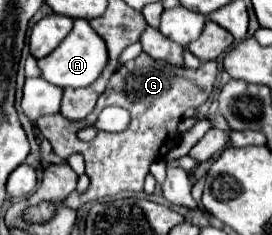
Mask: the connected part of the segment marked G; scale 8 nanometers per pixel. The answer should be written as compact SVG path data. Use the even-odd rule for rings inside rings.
M141 52L135 60L129 60L125 66L121 66L111 78L105 88L105 92L99 96L93 114L89 114L85 120L67 120L61 112L51 116L41 116L37 120L37 128L46 138L53 152L67 158L69 154L83 154L87 164L87 176L89 186L81 194L77 192L77 198L65 198L63 206L69 206L73 210L79 210L87 202L101 202L101 198L113 196L117 192L141 192L143 180L149 172L149 166L167 156L171 148L175 148L181 140L179 134L179 122L187 108L197 108L197 104L203 104L215 84L217 74L217 62L203 62L197 70L185 68L185 66L171 66L167 62L159 62L151 58L149 54ZM105 106L121 106L131 114L131 122L123 132L99 132L91 142L81 142L77 138L77 130L83 126L89 126L97 120L97 114Z

